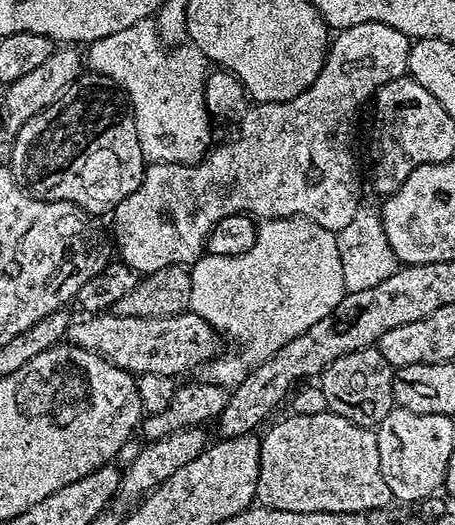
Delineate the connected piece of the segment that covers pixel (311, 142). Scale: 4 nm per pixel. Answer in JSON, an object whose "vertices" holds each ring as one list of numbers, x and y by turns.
{"vertices":[[355,24,340,31,330,41,319,76,315,76,313,83,299,92,299,96,286,102,249,104,245,111,241,111,246,99,240,80,228,70,214,69,205,81,205,106,214,119,230,118,241,123,222,146,214,145,200,162,194,162,192,166,174,162,146,165,139,188,111,211,113,234,121,249,120,261,141,276,159,272,159,268,192,264,206,253,205,242,211,228,215,228,223,216,232,214,248,214,257,220,306,218,334,232,347,228,362,209,363,174,357,171,357,154,353,151,357,113,383,84,406,77,410,45,410,38,387,24]]}

